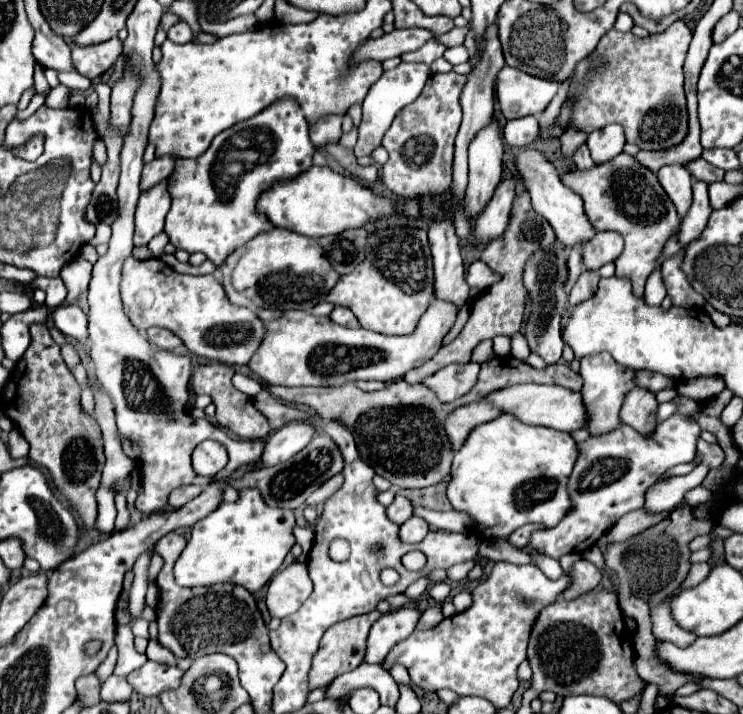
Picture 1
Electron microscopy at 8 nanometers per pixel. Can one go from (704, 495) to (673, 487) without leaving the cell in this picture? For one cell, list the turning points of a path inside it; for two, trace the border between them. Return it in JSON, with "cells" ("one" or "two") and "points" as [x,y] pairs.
{"cells":"two","points":[[684,499],[685,494],[689,490],[692,490],[693,488],[702,485]]}

